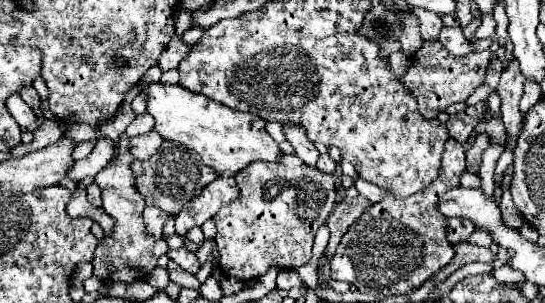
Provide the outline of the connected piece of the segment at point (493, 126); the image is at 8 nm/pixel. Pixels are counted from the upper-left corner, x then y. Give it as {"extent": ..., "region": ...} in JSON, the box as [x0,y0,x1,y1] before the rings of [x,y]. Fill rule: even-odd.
{"extent":[475,118,507,144],"region":[[[491,118],[491,120],[480,123],[475,127],[476,136],[483,132],[489,134],[491,142],[499,142],[499,144],[505,142],[505,134],[507,134],[507,132],[505,132],[505,126],[503,126],[501,118]]]}

